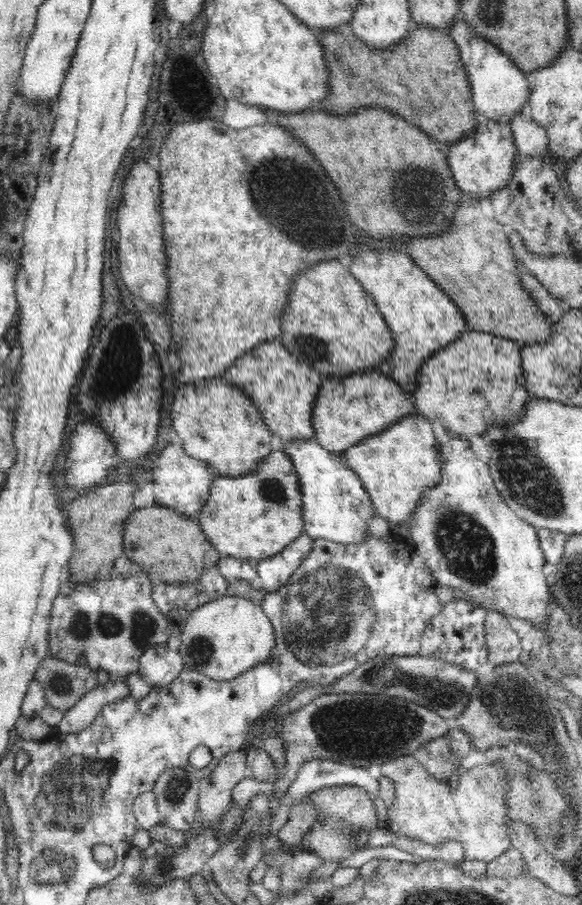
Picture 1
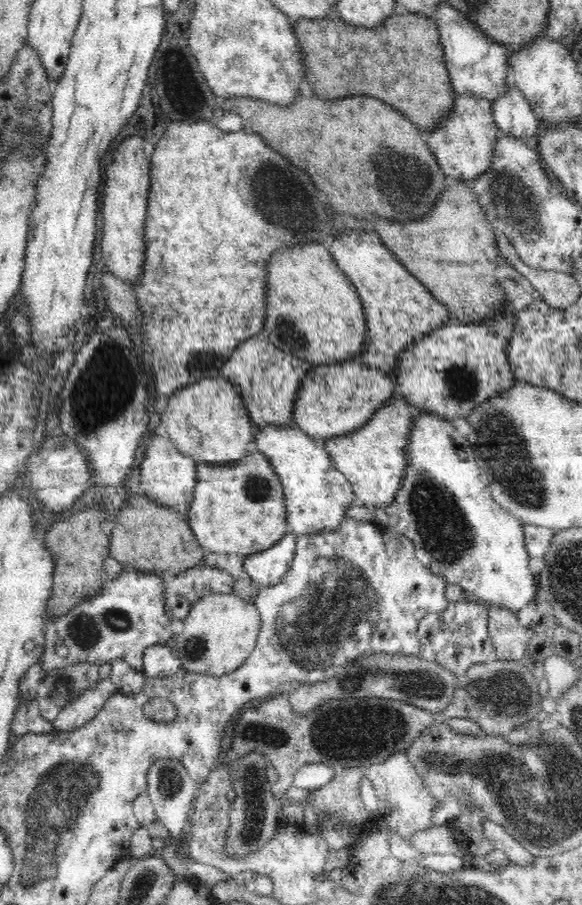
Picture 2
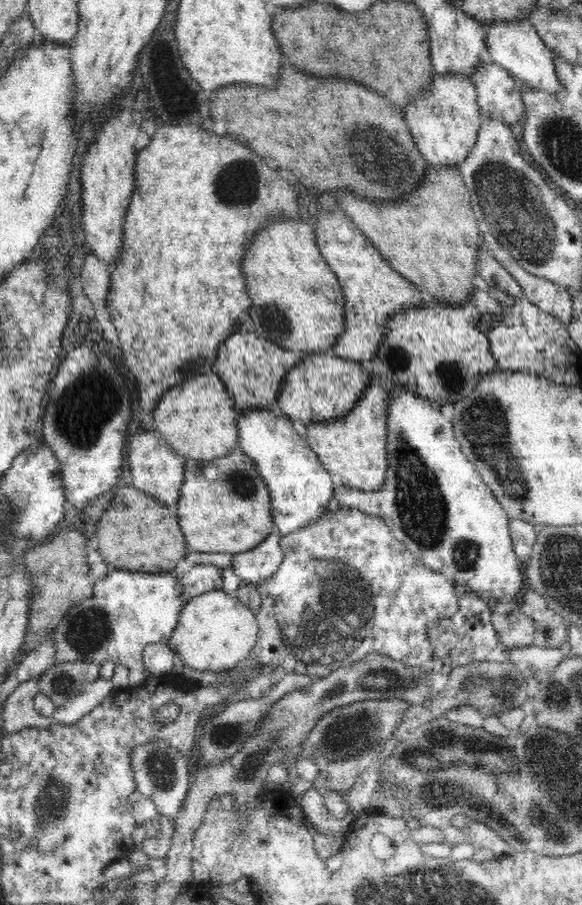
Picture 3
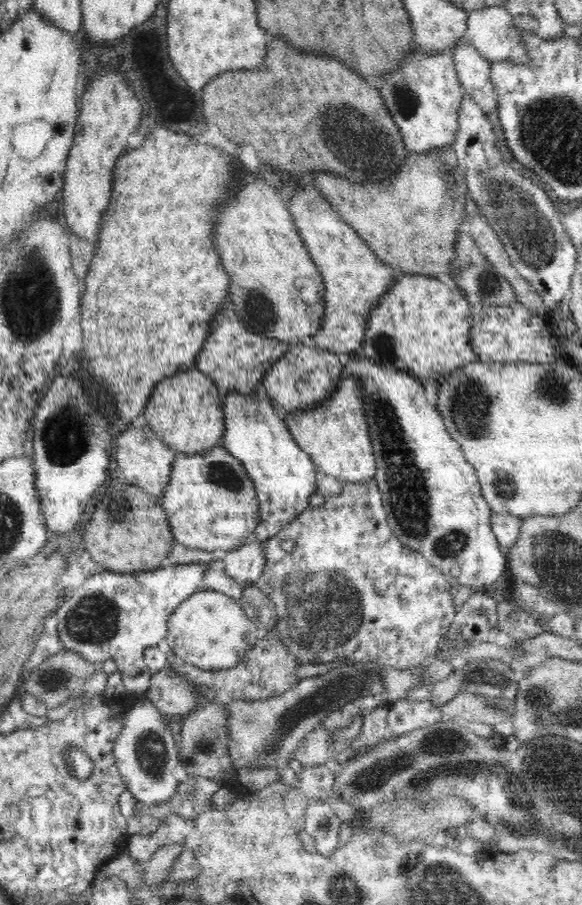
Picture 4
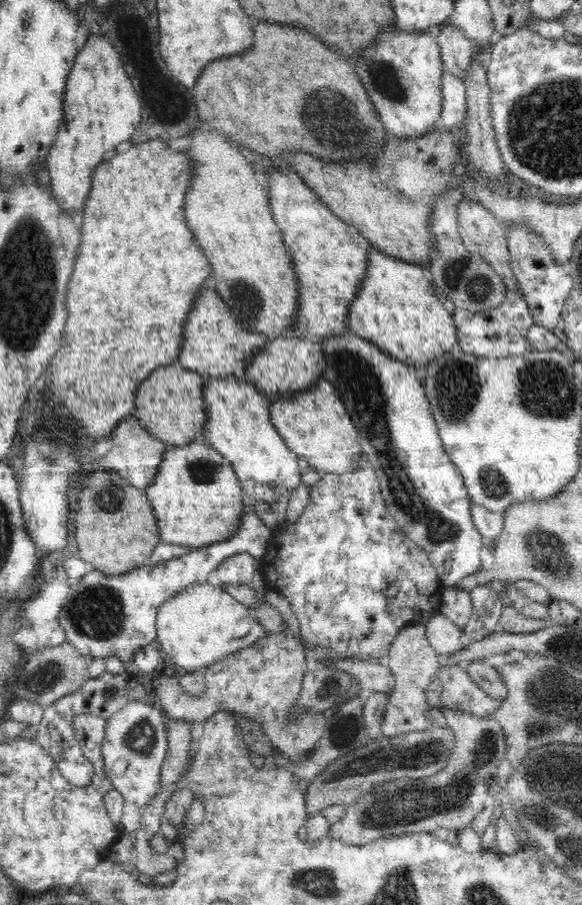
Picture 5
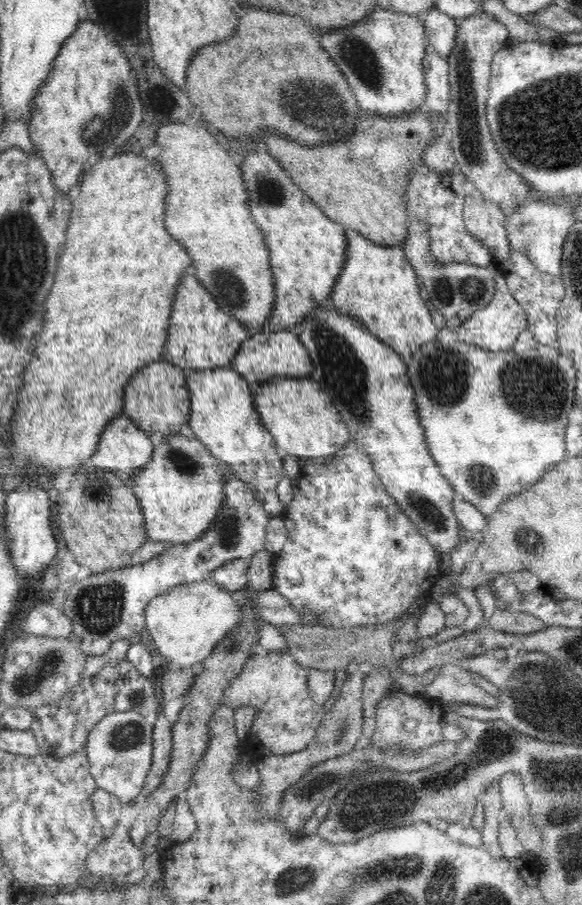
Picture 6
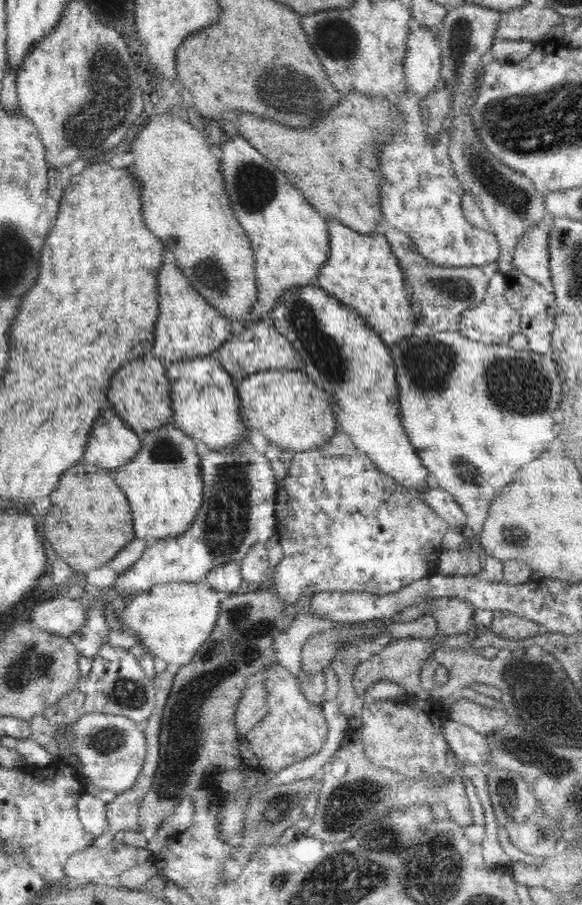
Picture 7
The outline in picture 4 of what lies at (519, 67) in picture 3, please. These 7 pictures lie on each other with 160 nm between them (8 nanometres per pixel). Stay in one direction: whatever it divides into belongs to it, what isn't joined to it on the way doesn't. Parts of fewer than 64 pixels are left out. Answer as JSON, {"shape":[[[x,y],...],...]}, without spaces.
{"shape":[[[487,6],[481,9],[472,9],[468,12],[465,40],[477,52],[490,62],[510,60],[518,63],[527,63],[530,60],[528,51],[521,40],[522,29],[514,26],[510,13],[500,6]]]}

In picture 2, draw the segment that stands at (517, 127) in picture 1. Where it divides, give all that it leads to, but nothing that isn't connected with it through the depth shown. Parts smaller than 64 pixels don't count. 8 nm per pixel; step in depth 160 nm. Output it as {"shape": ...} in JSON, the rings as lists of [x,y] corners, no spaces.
{"shape":[[[513,81],[499,99],[491,102],[491,109],[502,134],[525,143],[537,135],[540,119],[532,112],[530,103]]]}

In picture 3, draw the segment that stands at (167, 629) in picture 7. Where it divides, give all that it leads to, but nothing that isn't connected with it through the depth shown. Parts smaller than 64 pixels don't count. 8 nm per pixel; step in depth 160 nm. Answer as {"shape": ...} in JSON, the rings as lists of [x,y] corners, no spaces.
{"shape":[[[205,592],[183,605],[179,621],[166,642],[184,665],[199,671],[228,671],[250,656],[257,646],[259,626],[256,615],[235,594]]]}

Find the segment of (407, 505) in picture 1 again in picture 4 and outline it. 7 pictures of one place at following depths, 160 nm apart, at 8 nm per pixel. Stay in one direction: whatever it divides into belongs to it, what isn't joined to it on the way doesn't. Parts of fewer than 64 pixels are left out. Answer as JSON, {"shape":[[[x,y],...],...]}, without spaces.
{"shape":[[[342,376],[336,389],[319,403],[286,413],[284,419],[296,444],[311,456],[321,474],[330,474],[346,482],[364,482],[376,474],[376,463],[368,423],[365,422],[362,383],[352,376]]]}

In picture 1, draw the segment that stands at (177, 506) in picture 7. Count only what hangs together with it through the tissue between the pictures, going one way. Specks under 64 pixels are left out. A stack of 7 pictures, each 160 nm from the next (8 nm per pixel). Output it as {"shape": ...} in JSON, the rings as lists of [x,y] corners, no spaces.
{"shape":[[[272,451],[260,461],[260,464],[250,472],[232,476],[213,476],[209,486],[209,495],[200,509],[198,522],[205,537],[218,551],[218,556],[228,556],[237,559],[247,559],[251,562],[270,558],[284,550],[292,541],[303,533],[304,519],[301,512],[301,486],[296,471],[293,470],[291,458],[284,451]]]}

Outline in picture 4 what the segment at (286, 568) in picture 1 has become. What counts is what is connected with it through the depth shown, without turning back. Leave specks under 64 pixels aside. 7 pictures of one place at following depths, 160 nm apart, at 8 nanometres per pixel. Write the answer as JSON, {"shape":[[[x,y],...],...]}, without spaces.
{"shape":[[[258,525],[254,537],[240,548],[230,550],[223,558],[225,573],[243,585],[256,584],[265,565],[264,542],[269,539],[263,525]]]}

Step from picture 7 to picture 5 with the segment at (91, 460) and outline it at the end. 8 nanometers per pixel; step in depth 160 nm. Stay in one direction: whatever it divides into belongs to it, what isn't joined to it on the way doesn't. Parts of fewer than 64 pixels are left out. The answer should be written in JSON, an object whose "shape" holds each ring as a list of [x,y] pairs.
{"shape":[[[134,416],[122,419],[111,435],[112,447],[102,458],[99,458],[99,468],[117,472],[122,478],[126,478],[130,484],[134,484],[140,489],[148,487],[153,482],[157,466],[160,464],[168,444],[150,434]]]}

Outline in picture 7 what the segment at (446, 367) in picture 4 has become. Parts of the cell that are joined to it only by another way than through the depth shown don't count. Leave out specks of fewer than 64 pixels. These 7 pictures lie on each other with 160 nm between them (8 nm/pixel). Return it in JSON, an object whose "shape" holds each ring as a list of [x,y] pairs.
{"shape":[[[324,219],[329,232],[330,254],[318,274],[316,285],[356,312],[388,346],[410,336],[420,316],[409,298],[404,273],[386,236],[380,231],[362,234],[336,219]]]}

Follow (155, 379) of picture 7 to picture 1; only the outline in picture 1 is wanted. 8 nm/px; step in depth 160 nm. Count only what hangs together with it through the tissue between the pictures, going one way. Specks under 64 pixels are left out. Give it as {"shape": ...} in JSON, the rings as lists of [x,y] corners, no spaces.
{"shape":[[[221,377],[204,378],[196,383],[187,383],[183,388],[174,392],[170,412],[172,427],[182,440],[183,448],[188,456],[204,461],[216,475],[243,475],[254,470],[269,452],[272,452],[270,440],[272,433],[262,420],[260,411],[253,404],[252,399],[243,391]]]}

